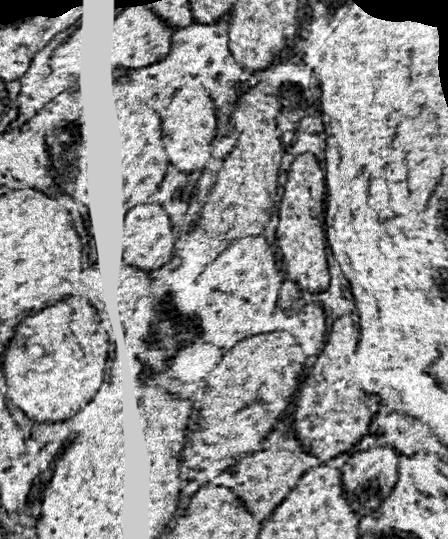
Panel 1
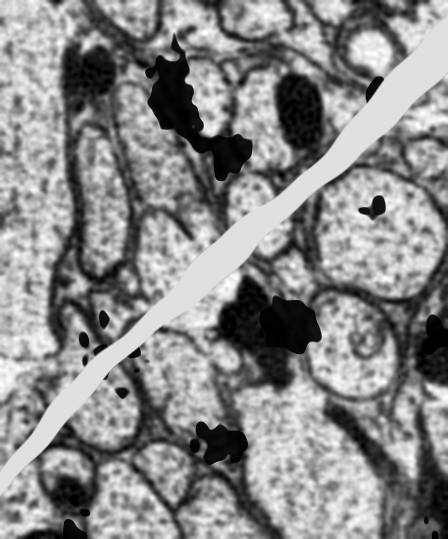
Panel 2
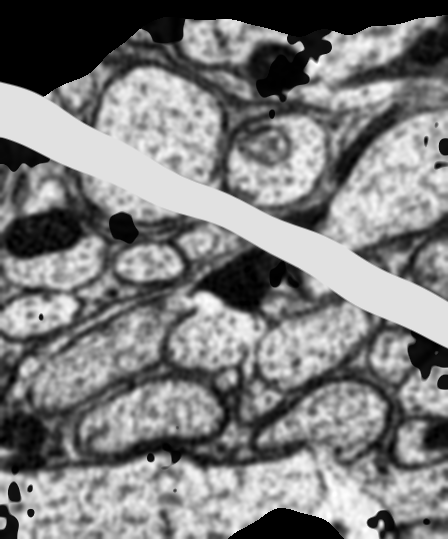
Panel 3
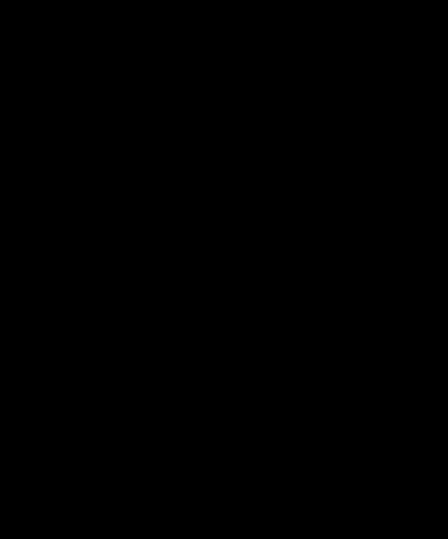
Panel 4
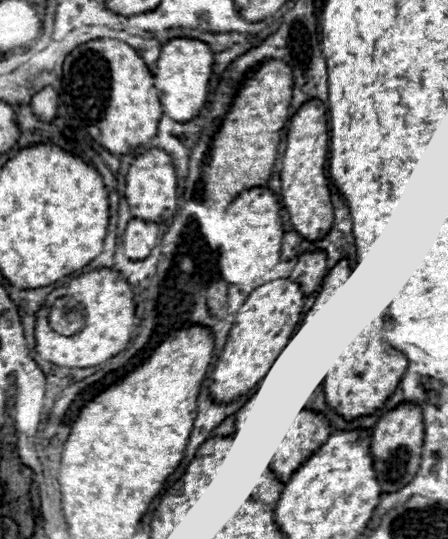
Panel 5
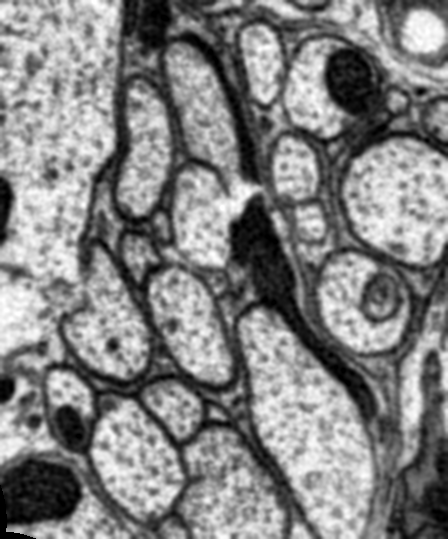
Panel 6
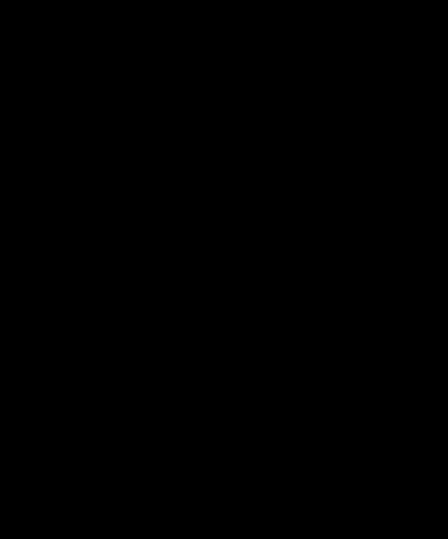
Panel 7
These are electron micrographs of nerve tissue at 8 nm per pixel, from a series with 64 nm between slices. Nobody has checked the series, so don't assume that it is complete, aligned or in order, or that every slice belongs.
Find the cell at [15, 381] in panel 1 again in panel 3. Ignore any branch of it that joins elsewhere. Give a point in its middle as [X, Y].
[266, 185]

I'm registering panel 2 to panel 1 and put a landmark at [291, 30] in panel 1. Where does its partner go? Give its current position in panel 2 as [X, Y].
[92, 0]

